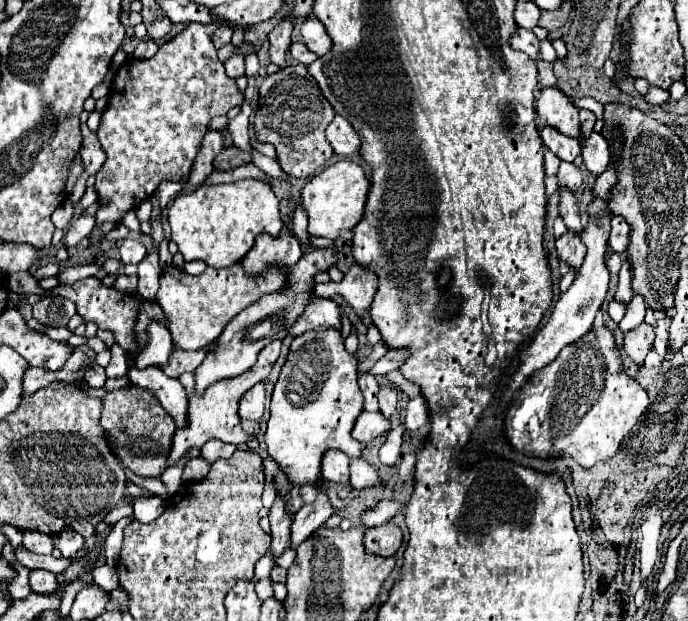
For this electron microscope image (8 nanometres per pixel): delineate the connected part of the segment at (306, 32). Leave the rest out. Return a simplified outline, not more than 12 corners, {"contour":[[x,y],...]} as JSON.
{"contour":[[310,15],[300,27],[302,41],[320,57],[330,51],[324,25]]}

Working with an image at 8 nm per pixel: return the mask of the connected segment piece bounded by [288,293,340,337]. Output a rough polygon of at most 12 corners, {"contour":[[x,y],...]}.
{"contour":[[316,297],[290,327],[290,337],[308,329],[340,327],[340,311],[332,299]]}

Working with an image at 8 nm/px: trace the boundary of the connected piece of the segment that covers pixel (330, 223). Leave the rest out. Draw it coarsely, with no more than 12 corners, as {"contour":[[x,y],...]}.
{"contour":[[344,159],[308,179],[308,233],[338,239],[362,219],[370,183]]}

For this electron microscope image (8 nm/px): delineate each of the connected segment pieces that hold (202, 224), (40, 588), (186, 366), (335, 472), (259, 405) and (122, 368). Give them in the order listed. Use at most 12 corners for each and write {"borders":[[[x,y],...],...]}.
{"borders":[[[260,179],[200,185],[172,199],[184,261],[240,261],[278,235],[278,199]],[[30,569],[30,587],[36,593],[58,589],[56,575]],[[174,347],[162,369],[170,377],[194,371],[206,355],[198,351],[180,351]],[[338,449],[322,457],[322,479],[346,483],[348,455]],[[264,383],[248,389],[240,401],[240,417],[260,421],[266,399]],[[114,343],[106,377],[120,379],[128,375],[124,350]]]}

